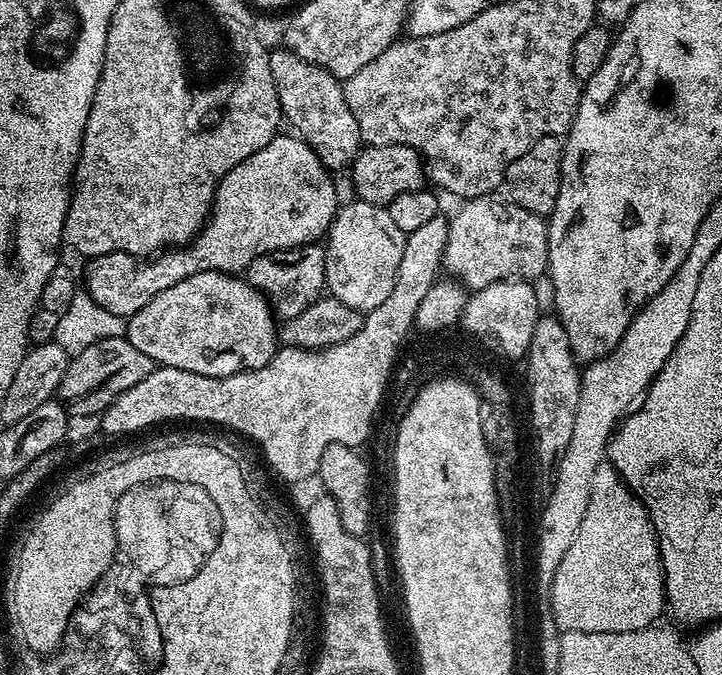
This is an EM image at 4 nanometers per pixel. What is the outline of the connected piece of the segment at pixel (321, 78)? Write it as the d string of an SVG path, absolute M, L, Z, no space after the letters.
M281 46L277 52L269 51L268 57L270 74L274 74L278 90L280 111L283 119L292 123L291 131L311 146L325 168L347 169L360 153L362 141L358 121L354 114L350 114L350 106L346 106L343 83L317 64L307 64L287 47Z

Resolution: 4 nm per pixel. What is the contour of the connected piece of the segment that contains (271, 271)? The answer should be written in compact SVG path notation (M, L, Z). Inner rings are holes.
M319 243L303 244L301 248L286 248L282 252L270 252L267 256L254 258L254 262L250 262L250 266L246 269L248 283L253 284L266 297L273 313L284 322L298 318L298 314L302 314L302 310L306 310L306 306L310 306L325 295L325 278L326 258L324 257L324 248Z

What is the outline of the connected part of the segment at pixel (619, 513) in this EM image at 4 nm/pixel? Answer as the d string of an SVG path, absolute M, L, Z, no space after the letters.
M605 462L599 464L594 470L594 478L590 482L590 502L586 505L586 515L578 526L578 534L574 542L570 542L570 550L562 554L562 562L558 562L558 570L554 574L554 582L551 590L552 614L560 630L566 632L629 632L630 630L642 630L653 627L660 615L666 612L666 597L664 594L664 563L660 561L660 541L656 539L656 531L652 525L652 519L648 517L648 511L627 484L621 480L616 469Z

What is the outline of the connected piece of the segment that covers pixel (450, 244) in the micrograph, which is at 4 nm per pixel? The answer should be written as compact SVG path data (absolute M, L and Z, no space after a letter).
M500 194L473 196L461 204L464 205L457 210L456 217L451 217L448 223L448 238L442 265L443 271L451 279L463 284L465 289L475 290L513 278L523 278L532 282L535 281L535 276L543 277L547 273L548 226L545 217L530 210L522 210L522 206Z

